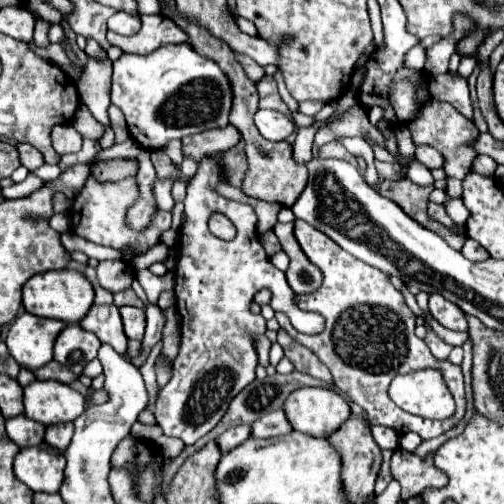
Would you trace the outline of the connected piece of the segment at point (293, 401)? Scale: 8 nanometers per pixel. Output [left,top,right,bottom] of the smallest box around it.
[284,388,350,438]

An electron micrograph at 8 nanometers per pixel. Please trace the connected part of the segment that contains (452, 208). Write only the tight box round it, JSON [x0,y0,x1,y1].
[446,200,468,226]

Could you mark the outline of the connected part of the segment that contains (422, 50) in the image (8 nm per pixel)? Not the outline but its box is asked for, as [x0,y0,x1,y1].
[405,43,426,70]

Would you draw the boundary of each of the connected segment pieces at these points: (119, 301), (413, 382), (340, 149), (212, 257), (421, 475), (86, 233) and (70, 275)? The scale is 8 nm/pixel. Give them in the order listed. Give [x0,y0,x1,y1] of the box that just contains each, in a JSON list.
[[114,288,144,308],[390,368,456,420],[316,142,358,166],[154,156,324,446],[390,448,448,502],[72,176,172,252],[22,268,94,322]]

